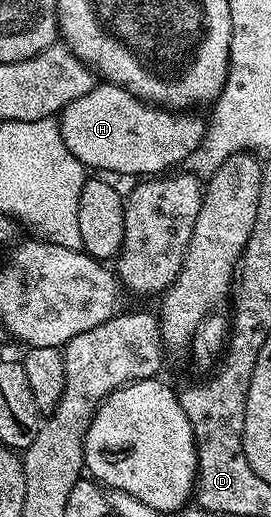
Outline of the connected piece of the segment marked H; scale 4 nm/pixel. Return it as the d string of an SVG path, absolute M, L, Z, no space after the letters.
M107 81L97 82L86 97L78 97L78 101L70 101L58 116L62 141L66 149L78 161L84 164L85 168L94 170L96 173L108 173L113 171L116 175L140 175L136 177L156 177L169 169L176 169L186 161L190 153L198 148L203 140L206 128L205 120L200 120L192 113L177 113L172 109L165 109L159 105L145 103L137 95L131 95L124 87L119 87Z

